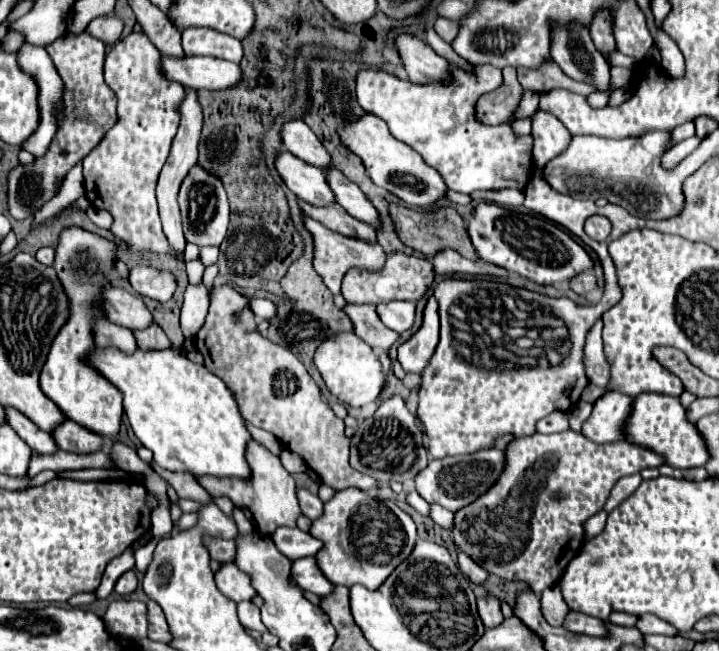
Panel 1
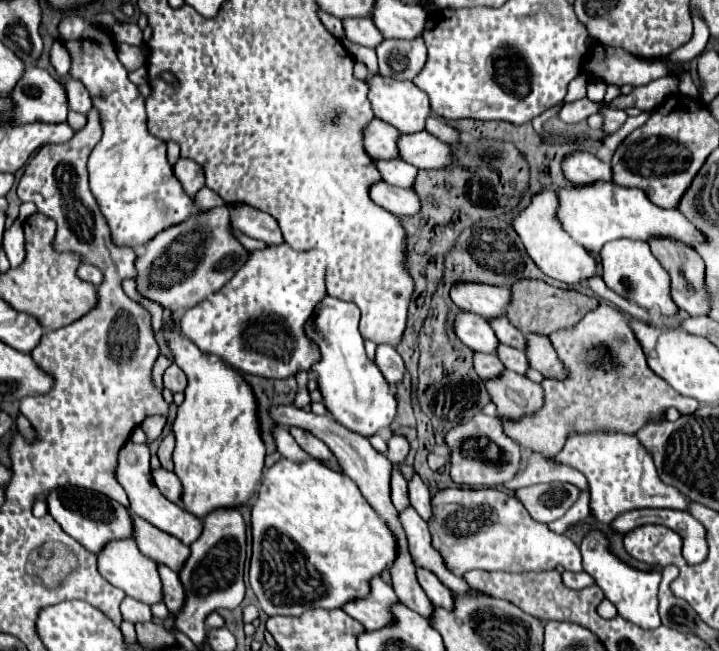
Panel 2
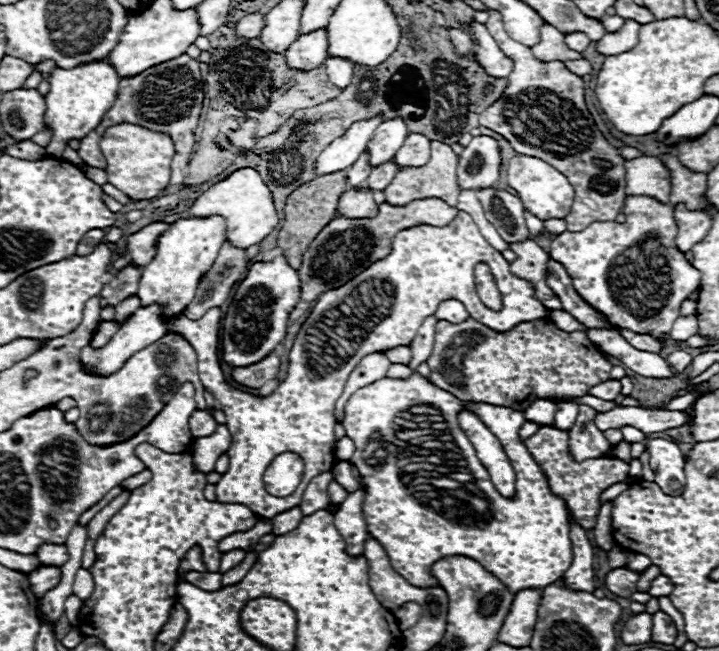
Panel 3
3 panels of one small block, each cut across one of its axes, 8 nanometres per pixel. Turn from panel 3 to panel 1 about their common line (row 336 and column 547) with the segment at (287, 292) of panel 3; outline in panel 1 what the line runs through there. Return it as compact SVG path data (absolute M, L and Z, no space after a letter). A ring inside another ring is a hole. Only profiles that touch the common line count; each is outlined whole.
M480 202L474 216L468 220L468 236L482 260L512 270L538 284L554 284L572 280L576 274L592 268L586 250L576 244L562 228L550 220L540 220L536 214L520 214L510 208L500 208L492 202Z

